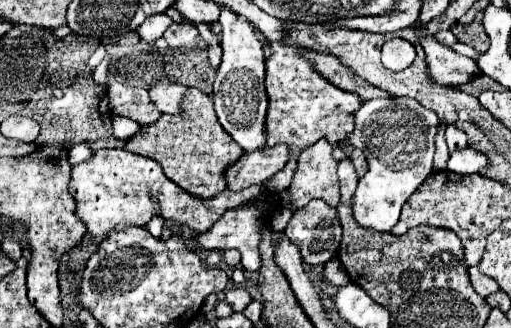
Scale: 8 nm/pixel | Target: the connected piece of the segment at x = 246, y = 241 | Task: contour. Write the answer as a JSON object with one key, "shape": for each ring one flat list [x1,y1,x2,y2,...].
{"shape":[[260,197,258,203,252,205,244,205,232,211,226,211,218,223,212,225,210,231,196,235,198,245,204,249,238,249,242,253,242,267,246,271,258,271,260,269,260,251,258,251,258,243,260,243,260,233,258,233,258,225,264,217,264,213,276,203,276,197]]}

